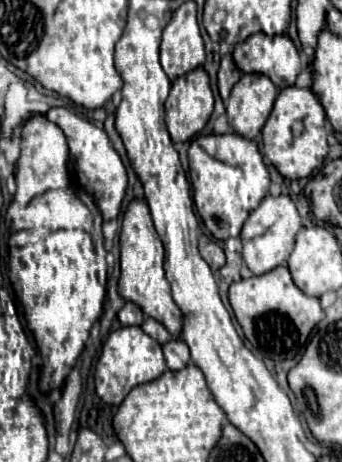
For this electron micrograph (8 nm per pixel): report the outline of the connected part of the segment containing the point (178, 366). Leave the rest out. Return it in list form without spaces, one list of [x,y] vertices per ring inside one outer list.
[[[171,339],[169,343],[165,343],[163,345],[163,355],[165,355],[165,363],[171,371],[181,371],[191,361],[189,347],[185,345],[183,339]]]

